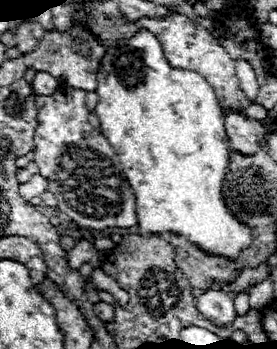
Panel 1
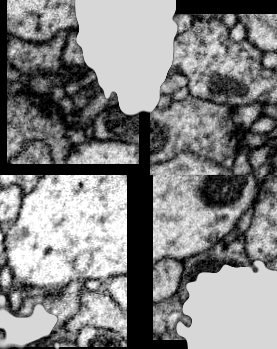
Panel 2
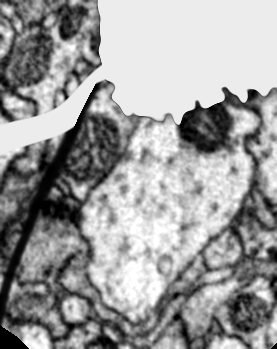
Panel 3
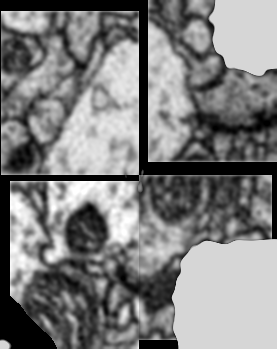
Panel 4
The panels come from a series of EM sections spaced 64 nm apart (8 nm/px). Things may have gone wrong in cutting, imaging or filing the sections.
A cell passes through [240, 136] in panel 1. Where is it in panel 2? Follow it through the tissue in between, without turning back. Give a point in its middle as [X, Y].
[159, 283]

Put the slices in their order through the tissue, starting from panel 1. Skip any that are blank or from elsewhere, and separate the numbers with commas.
1, 3, 4, 2

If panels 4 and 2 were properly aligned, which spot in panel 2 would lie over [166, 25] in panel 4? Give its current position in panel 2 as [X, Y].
[8, 242]

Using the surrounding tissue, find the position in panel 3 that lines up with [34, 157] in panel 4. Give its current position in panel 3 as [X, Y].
[240, 223]

